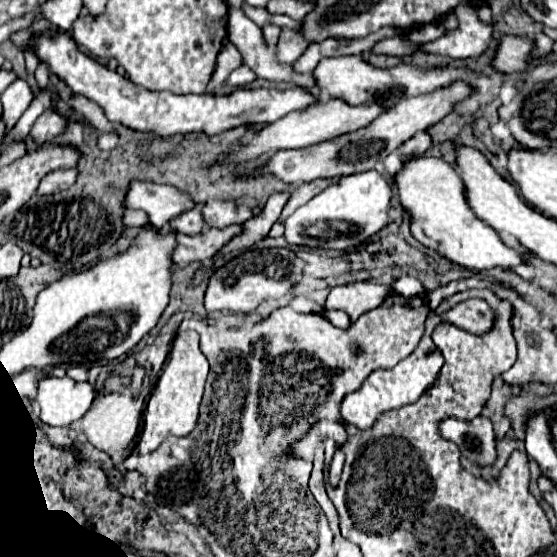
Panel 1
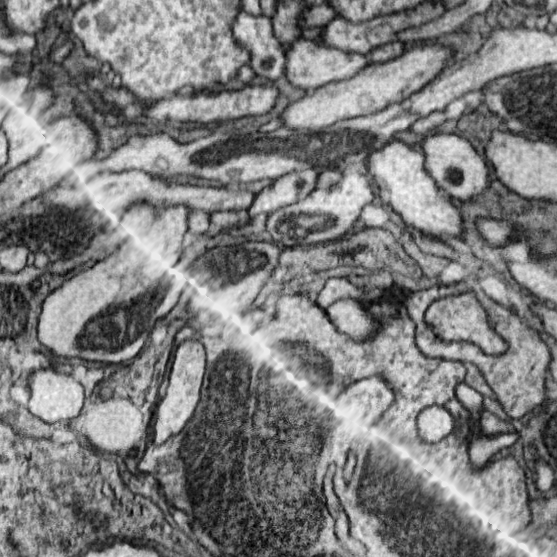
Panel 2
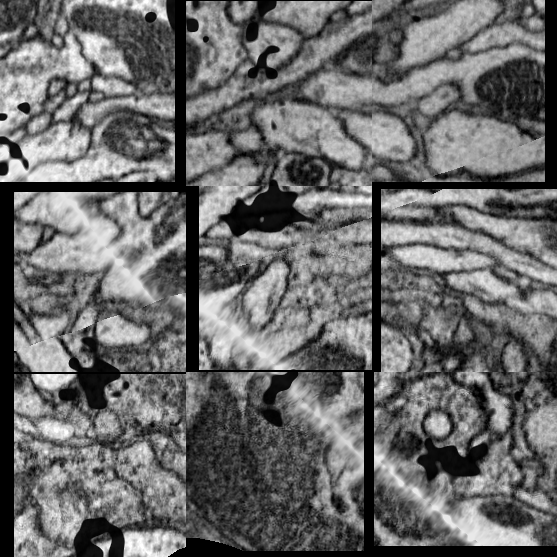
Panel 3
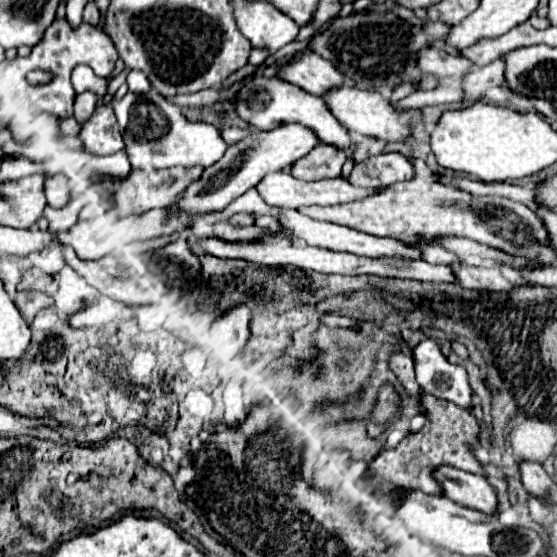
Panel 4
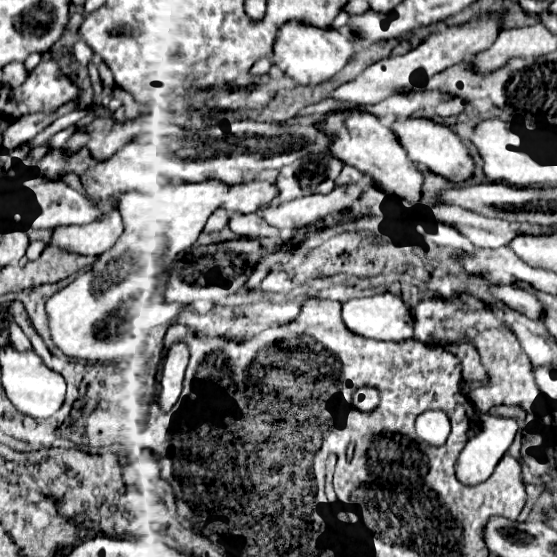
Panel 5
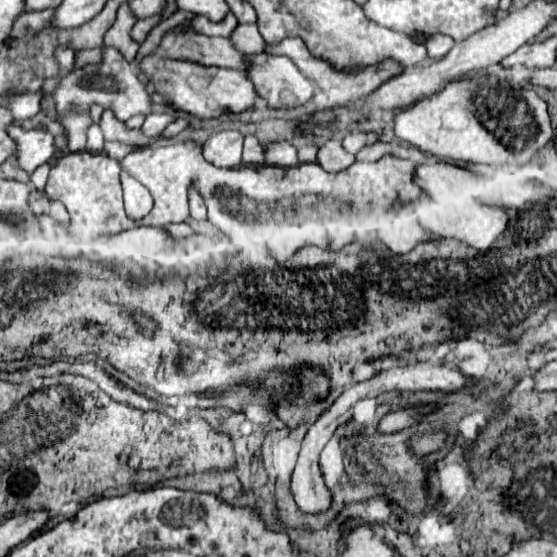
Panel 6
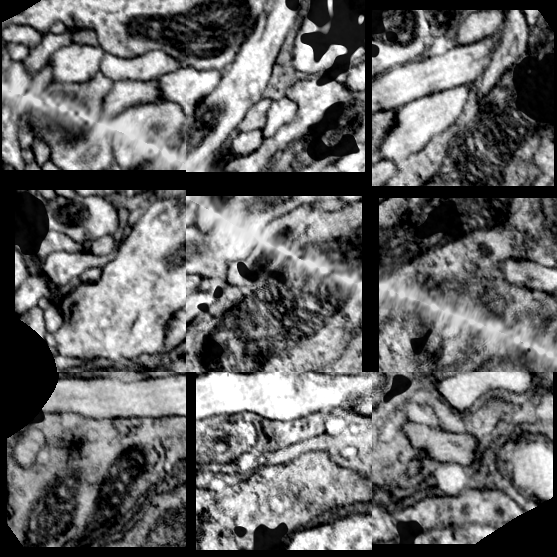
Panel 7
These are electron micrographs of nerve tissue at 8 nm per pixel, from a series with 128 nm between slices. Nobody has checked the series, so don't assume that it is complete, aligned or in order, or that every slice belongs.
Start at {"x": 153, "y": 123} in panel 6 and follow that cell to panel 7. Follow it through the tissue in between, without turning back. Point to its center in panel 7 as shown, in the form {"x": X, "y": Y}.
{"x": 104, "y": 246}

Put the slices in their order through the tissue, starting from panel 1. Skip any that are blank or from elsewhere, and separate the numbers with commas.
1, 2, 5, 3, 4, 7, 6

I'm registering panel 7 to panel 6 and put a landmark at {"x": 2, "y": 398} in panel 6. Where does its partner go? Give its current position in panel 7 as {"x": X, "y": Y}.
{"x": 127, "y": 532}

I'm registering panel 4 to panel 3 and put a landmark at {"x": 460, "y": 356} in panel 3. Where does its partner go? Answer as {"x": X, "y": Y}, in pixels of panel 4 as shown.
{"x": 438, "y": 356}

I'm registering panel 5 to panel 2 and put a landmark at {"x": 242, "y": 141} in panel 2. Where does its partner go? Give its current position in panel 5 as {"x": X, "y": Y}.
{"x": 248, "y": 138}

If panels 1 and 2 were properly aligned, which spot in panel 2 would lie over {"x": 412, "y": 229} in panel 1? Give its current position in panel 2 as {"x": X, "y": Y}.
{"x": 406, "y": 224}

